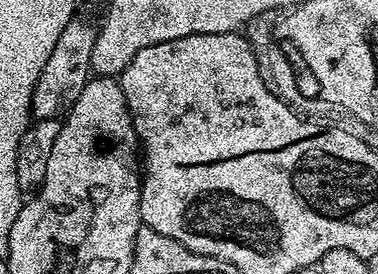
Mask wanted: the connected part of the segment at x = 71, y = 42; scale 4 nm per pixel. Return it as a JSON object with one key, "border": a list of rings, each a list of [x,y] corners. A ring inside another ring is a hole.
{"border":[[[73,18],[58,36],[50,57],[46,60],[35,83],[34,94],[31,95],[32,117],[36,120],[56,118],[63,115],[77,100],[85,83],[90,78],[93,56],[93,44],[96,41],[96,32],[81,18]]]}

